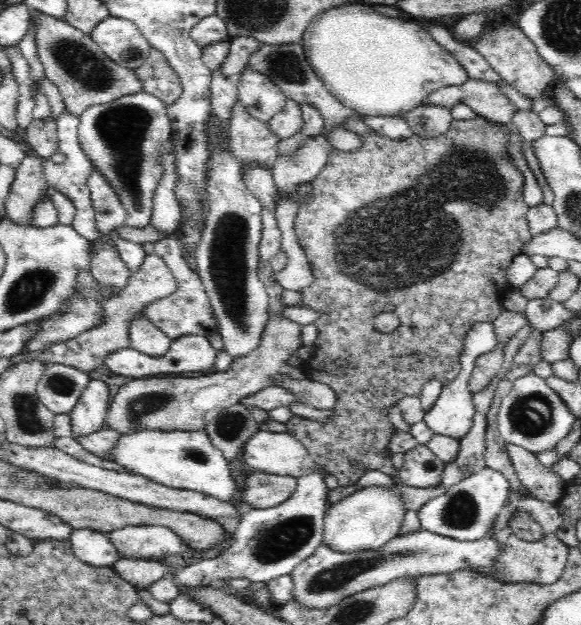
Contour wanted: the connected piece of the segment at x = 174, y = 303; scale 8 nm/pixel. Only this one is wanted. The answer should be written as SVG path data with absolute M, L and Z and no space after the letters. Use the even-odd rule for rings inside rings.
M177 233L167 234L163 239L156 241L154 252L163 257L165 263L173 272L177 280L177 291L167 297L148 303L139 314L144 319L148 319L155 327L158 327L172 341L189 335L203 335L210 339L213 335L220 334L218 321L214 316L210 299L198 273L187 265L185 258L182 256L181 242L179 242Z

